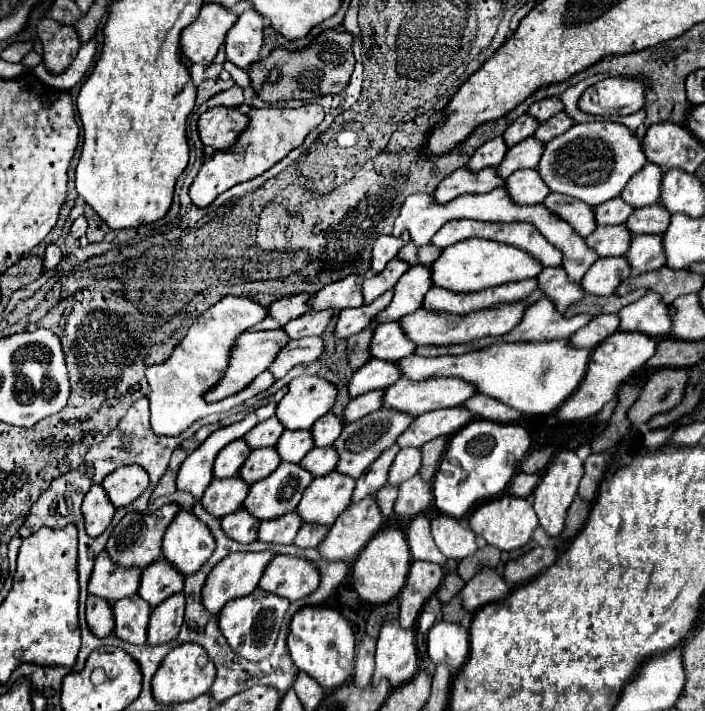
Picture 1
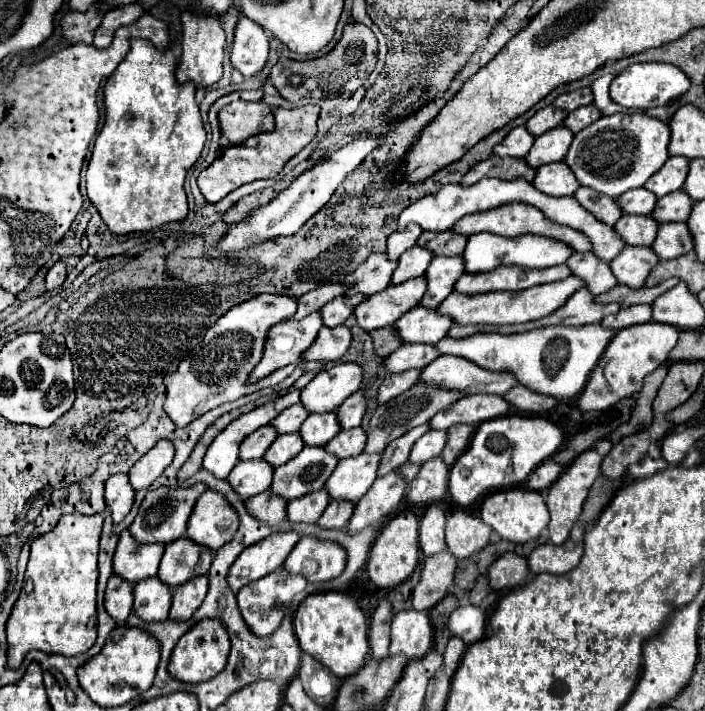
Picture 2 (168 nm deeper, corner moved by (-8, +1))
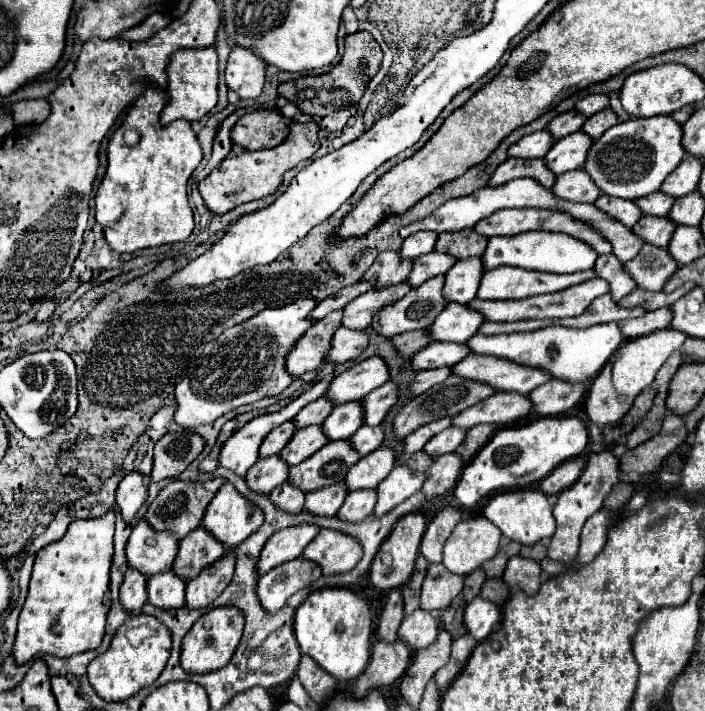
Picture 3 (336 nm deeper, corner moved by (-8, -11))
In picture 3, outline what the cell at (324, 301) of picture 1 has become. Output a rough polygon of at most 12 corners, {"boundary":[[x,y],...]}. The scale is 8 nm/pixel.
{"boundary":[[382,252],[362,280],[374,278],[374,290],[404,282],[412,260]]}

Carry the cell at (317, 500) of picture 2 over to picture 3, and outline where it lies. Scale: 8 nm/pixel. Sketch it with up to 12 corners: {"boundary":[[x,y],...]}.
{"boundary":[[344,484],[306,494],[304,510],[336,516],[346,498]]}

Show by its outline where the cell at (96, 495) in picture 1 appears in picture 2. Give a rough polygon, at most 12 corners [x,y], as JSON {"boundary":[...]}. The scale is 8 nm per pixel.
{"boundary":[[128,474],[106,480],[106,504],[122,522],[134,504]]}

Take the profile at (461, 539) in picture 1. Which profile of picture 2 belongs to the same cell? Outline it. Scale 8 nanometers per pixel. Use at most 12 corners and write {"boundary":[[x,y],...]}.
{"boundary":[[456,510],[446,522],[446,546],[470,558],[490,542],[480,516]]}

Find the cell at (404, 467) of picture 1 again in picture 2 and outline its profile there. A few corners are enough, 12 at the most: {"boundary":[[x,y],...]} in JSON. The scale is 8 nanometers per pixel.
{"boundary":[[428,430],[412,448],[410,460],[424,464],[440,456],[446,430]]}

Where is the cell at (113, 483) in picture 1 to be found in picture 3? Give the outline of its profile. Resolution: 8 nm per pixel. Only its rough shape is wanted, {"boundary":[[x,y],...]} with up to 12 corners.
{"boundary":[[194,432],[154,446],[150,482],[176,478],[202,452]]}

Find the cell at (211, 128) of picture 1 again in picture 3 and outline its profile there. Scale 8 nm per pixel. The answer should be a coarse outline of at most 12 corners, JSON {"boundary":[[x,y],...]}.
{"boundary":[[278,110],[244,114],[232,142],[244,150],[274,148],[288,136]]}

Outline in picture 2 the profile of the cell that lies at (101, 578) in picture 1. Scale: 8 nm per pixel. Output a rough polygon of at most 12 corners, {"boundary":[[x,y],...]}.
{"boundary":[[126,528],[114,574],[132,584],[158,574],[164,544],[138,544]]}

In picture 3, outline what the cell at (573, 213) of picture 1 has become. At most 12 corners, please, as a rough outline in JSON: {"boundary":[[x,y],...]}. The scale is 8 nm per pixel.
{"boundary":[[602,194],[598,210],[632,228],[642,212],[634,202]]}

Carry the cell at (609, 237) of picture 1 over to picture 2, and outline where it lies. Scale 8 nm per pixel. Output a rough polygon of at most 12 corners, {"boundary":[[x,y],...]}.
{"boundary":[[624,214],[614,228],[630,246],[650,246],[658,222]]}

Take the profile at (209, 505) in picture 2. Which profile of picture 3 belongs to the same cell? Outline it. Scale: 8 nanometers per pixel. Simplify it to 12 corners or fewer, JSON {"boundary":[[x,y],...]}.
{"boundary":[[222,484],[200,526],[228,550],[256,532],[262,512]]}

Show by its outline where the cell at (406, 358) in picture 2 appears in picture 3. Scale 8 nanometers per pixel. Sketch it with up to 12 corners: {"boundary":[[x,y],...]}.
{"boundary":[[434,342],[412,356],[412,370],[454,366],[470,350]]}

